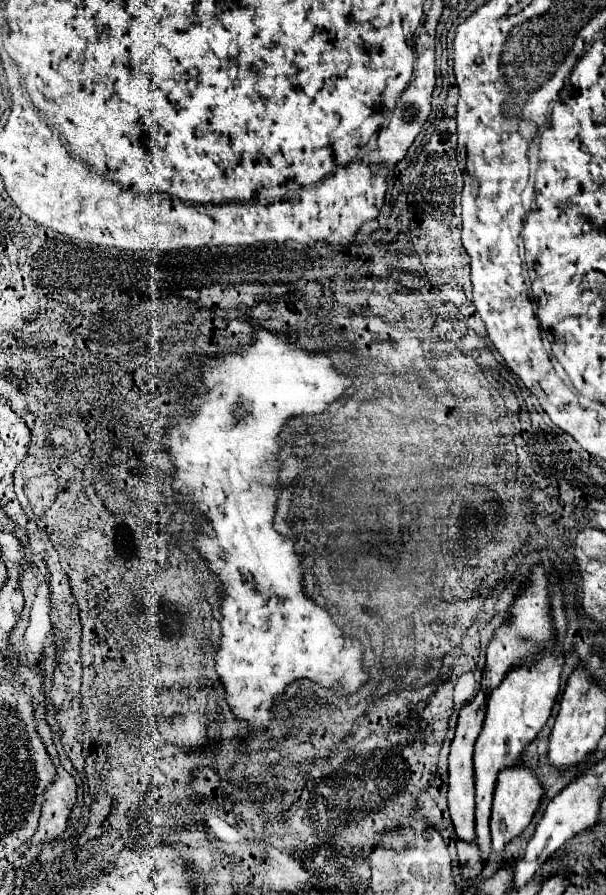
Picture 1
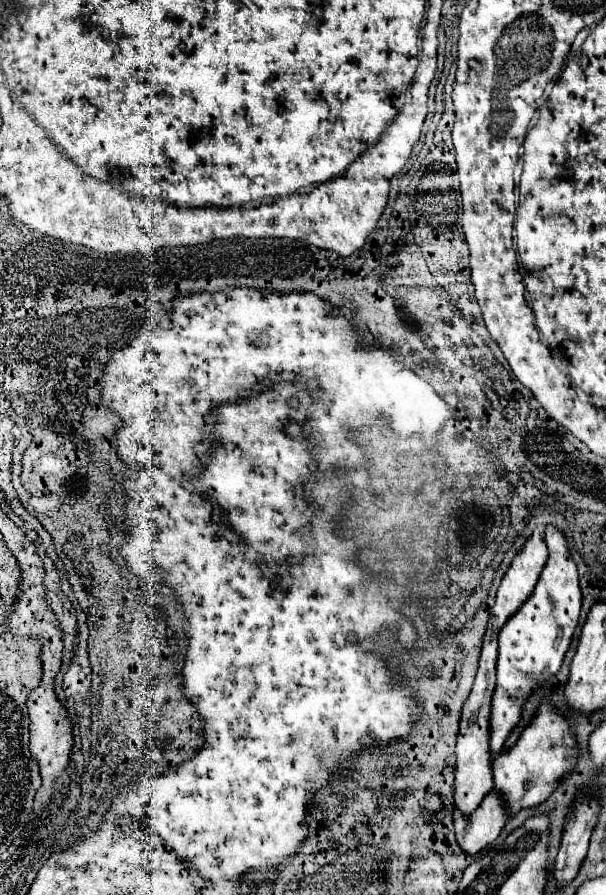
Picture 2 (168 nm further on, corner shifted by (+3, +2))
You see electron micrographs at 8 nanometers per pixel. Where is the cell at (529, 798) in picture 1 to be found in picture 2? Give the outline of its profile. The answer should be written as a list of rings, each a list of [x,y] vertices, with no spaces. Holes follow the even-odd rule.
[[[542,702],[536,718],[522,732],[520,740],[492,760],[494,792],[502,798],[508,818],[514,818],[520,810],[542,804],[560,786],[560,778],[564,778],[568,770],[574,770],[576,756],[576,738],[572,736],[568,722],[556,714],[554,706]]]

